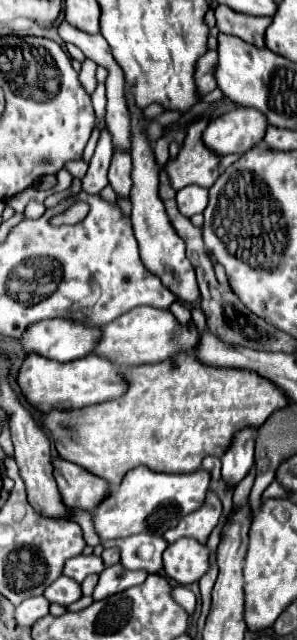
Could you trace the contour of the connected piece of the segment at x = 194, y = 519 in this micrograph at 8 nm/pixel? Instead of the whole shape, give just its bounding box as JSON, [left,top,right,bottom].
[165,492,223,544]

